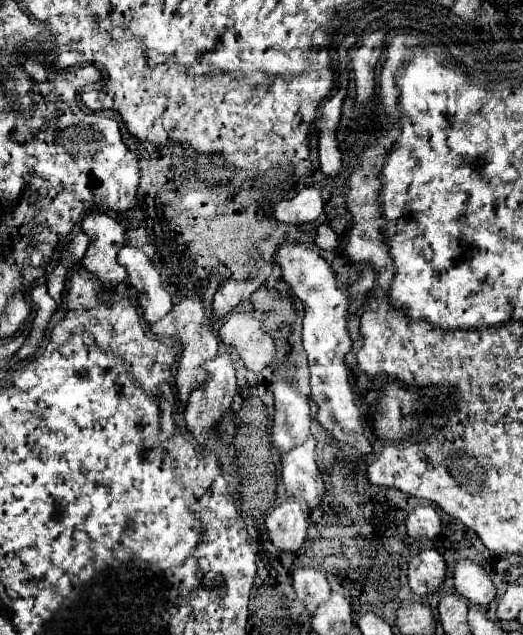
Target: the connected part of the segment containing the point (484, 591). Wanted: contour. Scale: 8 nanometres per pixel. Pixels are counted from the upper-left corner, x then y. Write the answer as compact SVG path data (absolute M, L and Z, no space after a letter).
M462 560L454 568L454 588L460 596L476 606L488 606L496 598L496 588L482 566Z

